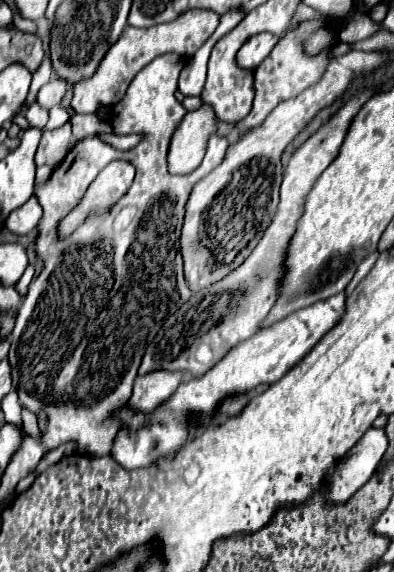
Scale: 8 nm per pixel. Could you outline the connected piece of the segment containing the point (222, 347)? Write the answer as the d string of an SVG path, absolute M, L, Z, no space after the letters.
M370 88L352 96L290 156L288 166L284 168L284 182L280 186L280 204L276 216L264 232L260 244L252 250L244 264L232 270L232 274L192 294L192 298L180 306L180 310L176 310L168 322L164 322L156 338L148 344L138 374L148 374L152 370L180 370L190 372L192 376L202 376L214 364L218 364L232 346L248 340L248 336L254 332L260 332L268 310L276 304L278 298L278 288L284 278L284 254L292 234L296 232L296 220L300 220L300 214L304 214L304 198L308 196L308 190L312 190L316 178L320 178L320 174L330 166L332 158L336 158L348 126L360 112L364 100L372 96L374 92Z

